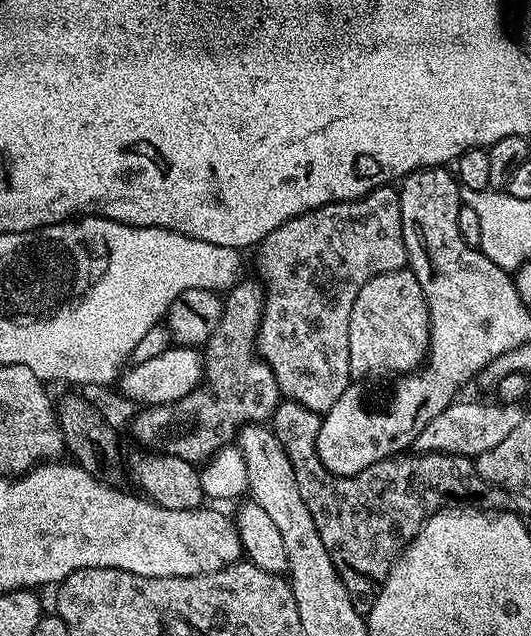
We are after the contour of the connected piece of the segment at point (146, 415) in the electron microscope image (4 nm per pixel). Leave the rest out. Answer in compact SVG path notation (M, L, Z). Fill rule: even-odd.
M240 280L226 291L223 298L223 315L213 328L213 336L207 341L203 356L203 380L189 396L164 406L149 406L140 409L140 414L131 422L131 430L137 441L151 452L180 457L194 464L203 464L214 458L222 446L236 441L240 430L252 424L263 424L280 404L279 385L273 372L257 353L259 324L263 320L263 295L265 291L258 281Z

